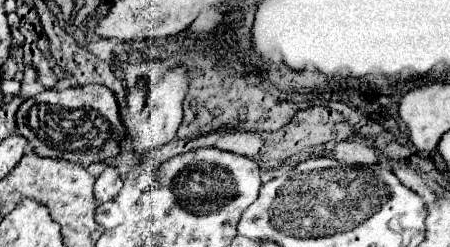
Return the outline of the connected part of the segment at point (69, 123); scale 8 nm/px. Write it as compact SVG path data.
M73 86L67 90L45 90L21 104L17 110L17 132L27 138L39 156L63 158L73 164L89 166L117 158L125 124L119 116L115 94L105 86Z

